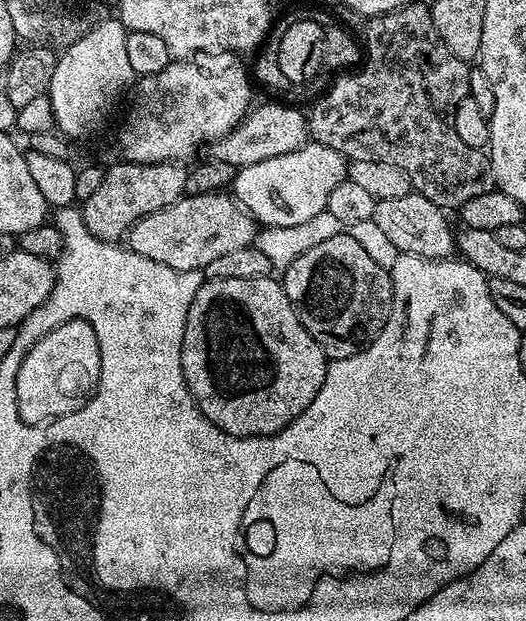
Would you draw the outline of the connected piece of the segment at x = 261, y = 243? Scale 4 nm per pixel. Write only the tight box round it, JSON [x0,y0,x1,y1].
[256,211,400,270]

